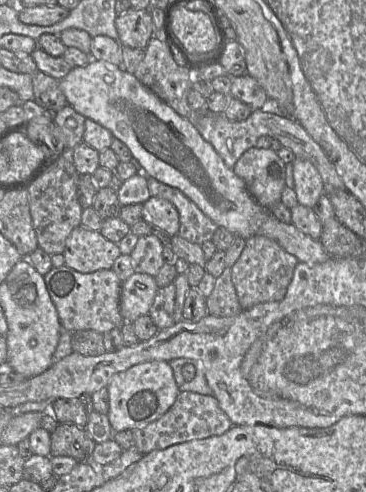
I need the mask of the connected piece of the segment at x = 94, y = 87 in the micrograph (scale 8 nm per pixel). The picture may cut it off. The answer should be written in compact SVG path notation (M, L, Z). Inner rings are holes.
M91 60L85 66L72 68L64 78L59 80L59 87L68 104L76 112L110 130L116 139L129 148L133 157L145 169L147 177L153 177L180 190L217 226L224 227L236 237L243 239L253 236L272 239L300 262L322 263L331 257L319 241L301 232L293 223L278 220L270 209L260 205L247 190L245 182L234 173L233 169L226 166L221 156L201 136L194 124L176 113L167 103L143 86L133 74L125 72L122 67L105 61Z

